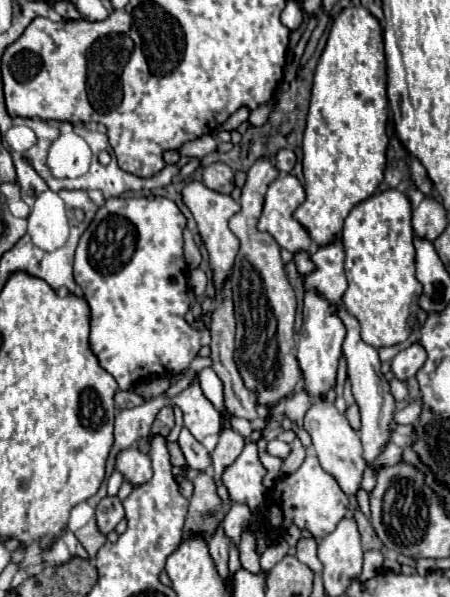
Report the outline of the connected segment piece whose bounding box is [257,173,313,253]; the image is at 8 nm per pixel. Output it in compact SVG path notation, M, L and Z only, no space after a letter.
M281 173L271 185L269 191L265 195L265 207L259 219L259 231L267 231L283 249L291 251L291 253L301 253L301 251L309 251L313 247L313 239L309 237L307 229L293 217L295 209L303 203L305 199L305 189L299 183L297 177L289 175L289 173Z

